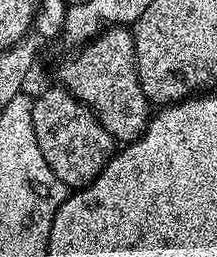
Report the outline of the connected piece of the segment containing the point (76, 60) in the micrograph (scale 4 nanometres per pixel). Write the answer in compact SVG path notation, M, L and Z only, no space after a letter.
M125 25L107 27L74 51L77 52L70 59L62 61L56 82L91 108L103 129L107 129L109 136L118 144L140 139L151 118L151 104L143 93L143 85L139 85L132 30Z

